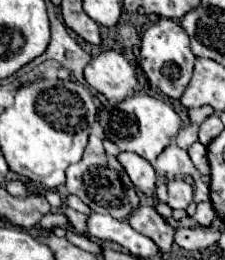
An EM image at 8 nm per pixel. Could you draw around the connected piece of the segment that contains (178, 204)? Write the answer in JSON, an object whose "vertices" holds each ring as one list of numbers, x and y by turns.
{"vertices":[[169,180,167,182,167,190,169,190,169,200,167,204,175,210,187,210,187,206,193,202,193,186,187,184,185,180]]}

